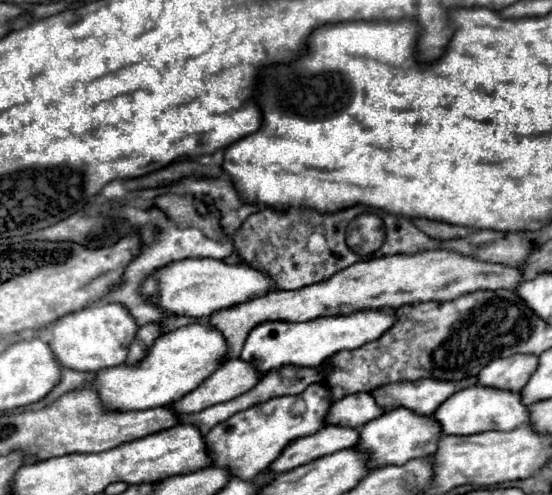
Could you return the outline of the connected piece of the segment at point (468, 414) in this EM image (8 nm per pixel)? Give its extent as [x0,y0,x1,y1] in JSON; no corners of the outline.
[432,386,528,436]

